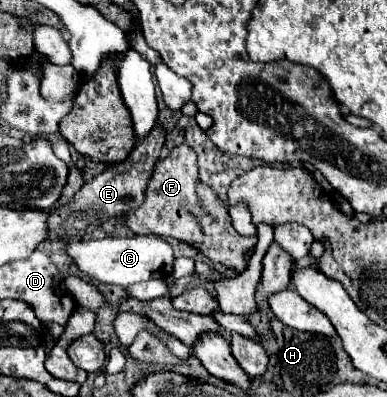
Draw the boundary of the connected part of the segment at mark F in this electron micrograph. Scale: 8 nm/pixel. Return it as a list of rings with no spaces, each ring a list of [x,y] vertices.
[[[181,144],[175,146],[165,160],[159,160],[153,168],[151,180],[147,184],[145,200],[139,208],[127,214],[127,226],[135,234],[155,234],[163,238],[177,238],[199,252],[203,252],[211,262],[221,262],[235,272],[247,268],[245,252],[255,246],[255,238],[241,236],[233,224],[229,212],[221,206],[215,192],[201,184],[197,178],[197,156],[195,152]]]

